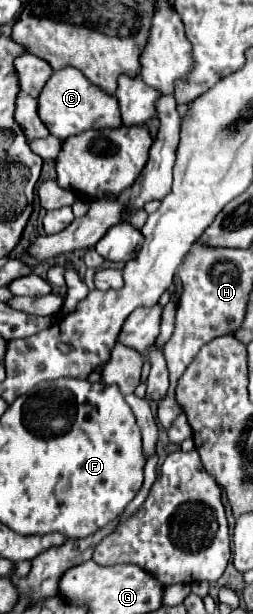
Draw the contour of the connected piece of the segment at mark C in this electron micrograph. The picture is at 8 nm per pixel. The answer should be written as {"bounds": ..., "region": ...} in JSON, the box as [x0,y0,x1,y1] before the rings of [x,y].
{"bounds":[37,68,123,140],"region":[[[65,68],[65,70],[55,72],[49,78],[49,82],[45,84],[37,102],[39,102],[39,118],[43,118],[43,124],[59,140],[81,134],[89,128],[103,130],[103,128],[119,128],[123,124],[121,114],[119,114],[119,106],[117,106],[117,98],[103,92],[95,84],[91,84],[75,68]]]}

